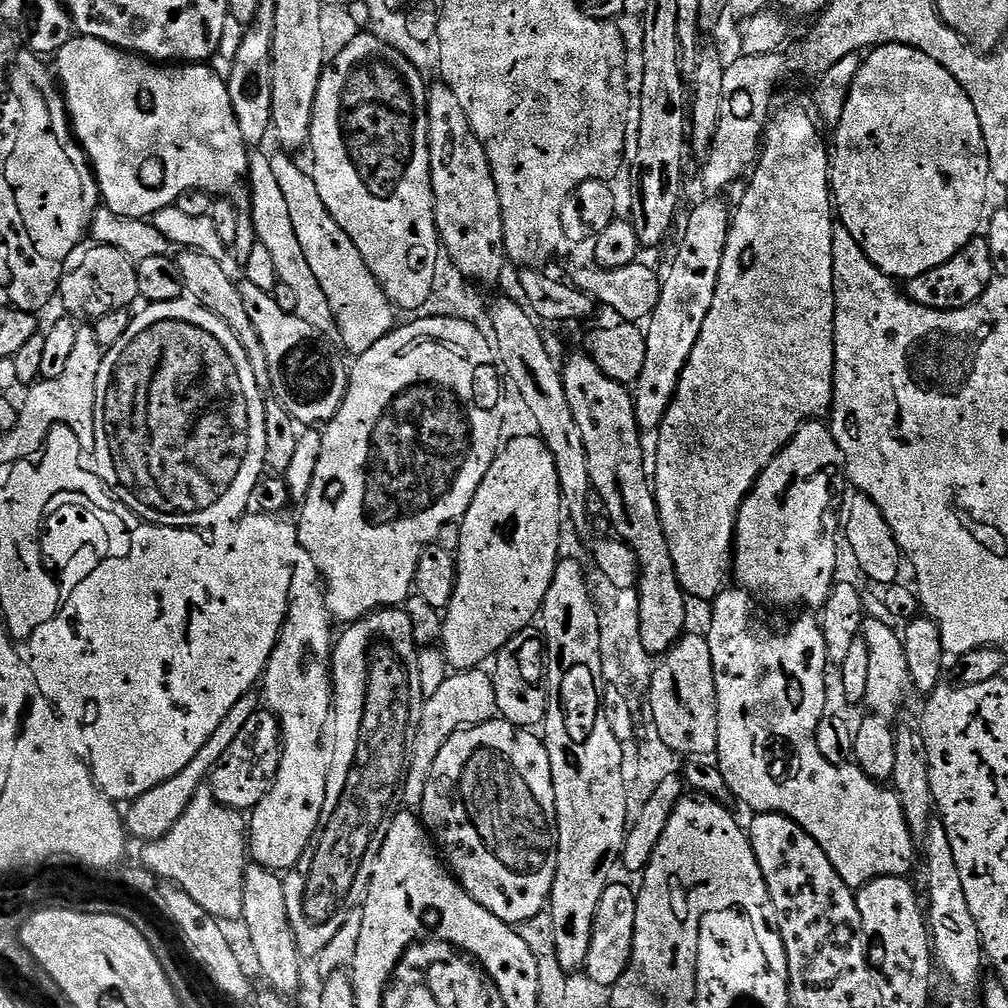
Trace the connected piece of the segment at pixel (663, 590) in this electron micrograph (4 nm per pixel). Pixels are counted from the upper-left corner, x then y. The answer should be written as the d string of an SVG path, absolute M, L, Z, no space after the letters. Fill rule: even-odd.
M656 528L656 530L658 532L650 532L640 540L642 550L636 556L636 567L642 644L648 653L663 654L669 652L672 645L685 635L684 619L688 616L688 608L684 605L686 593L678 582L670 546L664 537L664 528Z

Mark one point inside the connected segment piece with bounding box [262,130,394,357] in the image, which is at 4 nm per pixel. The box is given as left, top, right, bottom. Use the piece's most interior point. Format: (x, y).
(364, 314)

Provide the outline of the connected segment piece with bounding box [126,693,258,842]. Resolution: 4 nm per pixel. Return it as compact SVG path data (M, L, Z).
M252 693L246 694L244 698L236 698L229 707L226 718L222 722L218 722L218 730L214 730L214 734L202 746L202 750L198 750L198 754L194 754L194 758L184 769L178 774L174 774L174 778L170 778L166 782L162 782L154 790L150 790L146 794L142 794L138 799L131 801L126 808L126 831L129 837L136 836L143 842L151 842L153 840L161 840L166 833L174 826L174 822L178 822L178 818L182 816L186 809L193 803L192 800L196 796L196 791L200 788L200 783L209 779L210 773L216 764L222 758L222 754L226 754L226 750L230 747L230 742L234 742L234 737L242 731L242 726L246 726L247 719L250 714L254 714L258 710L258 700Z

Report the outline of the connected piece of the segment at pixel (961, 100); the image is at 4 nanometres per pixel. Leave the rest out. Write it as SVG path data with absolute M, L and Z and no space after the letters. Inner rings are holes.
M881 44L871 49L863 57L858 74L852 83L850 94L846 98L846 106L842 110L842 118L834 128L834 132L836 132L836 148L834 144L830 152L832 203L839 223L853 236L854 241L858 242L858 246L862 248L870 262L882 274L891 277L896 282L913 280L919 276L926 275L927 272L934 270L938 266L942 266L942 262L954 258L954 254L958 254L958 250L962 250L972 241L977 233L979 233L976 232L979 228L981 231L982 216L980 220L980 211L984 208L984 198L980 194L970 194L970 192L976 191L978 186L977 183L966 182L966 174L968 174L966 168L970 168L970 166L966 166L966 158L970 158L970 156L966 156L966 152L964 152L966 150L966 140L964 140L962 134L958 136L958 140L954 140L954 144L958 142L958 148L962 152L944 152L944 146L942 146L942 152L940 152L940 142L938 142L938 150L934 152L934 158L936 158L938 170L942 166L942 178L940 178L940 182L934 182L934 178L932 178L937 173L932 168L932 118L934 118L934 122L940 122L940 118L942 120L946 118L946 120L954 120L954 122L948 122L948 124L974 124L974 113L976 113L974 102L970 102L970 98L964 93L959 82L950 74L950 70L946 70L938 62L934 62L934 58L930 58L930 54L922 54L922 50L911 48L905 44ZM952 168L960 168L960 176L952 176L952 191L954 191L956 198L950 198L951 193L948 188L948 176L952 174Z

